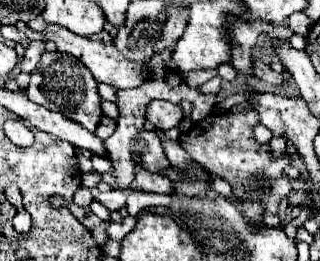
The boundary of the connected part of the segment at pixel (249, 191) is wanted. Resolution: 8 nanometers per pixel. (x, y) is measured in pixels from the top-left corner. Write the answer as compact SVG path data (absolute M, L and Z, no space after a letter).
M253 108L227 112L227 114L211 114L205 120L193 124L193 130L181 134L181 146L191 154L195 162L207 168L211 174L227 180L233 188L231 200L255 200L267 212L277 212L281 200L291 192L293 180L287 178L285 170L293 164L289 152L277 162L271 160L271 146L259 144L253 136L253 128L259 124L259 114Z

